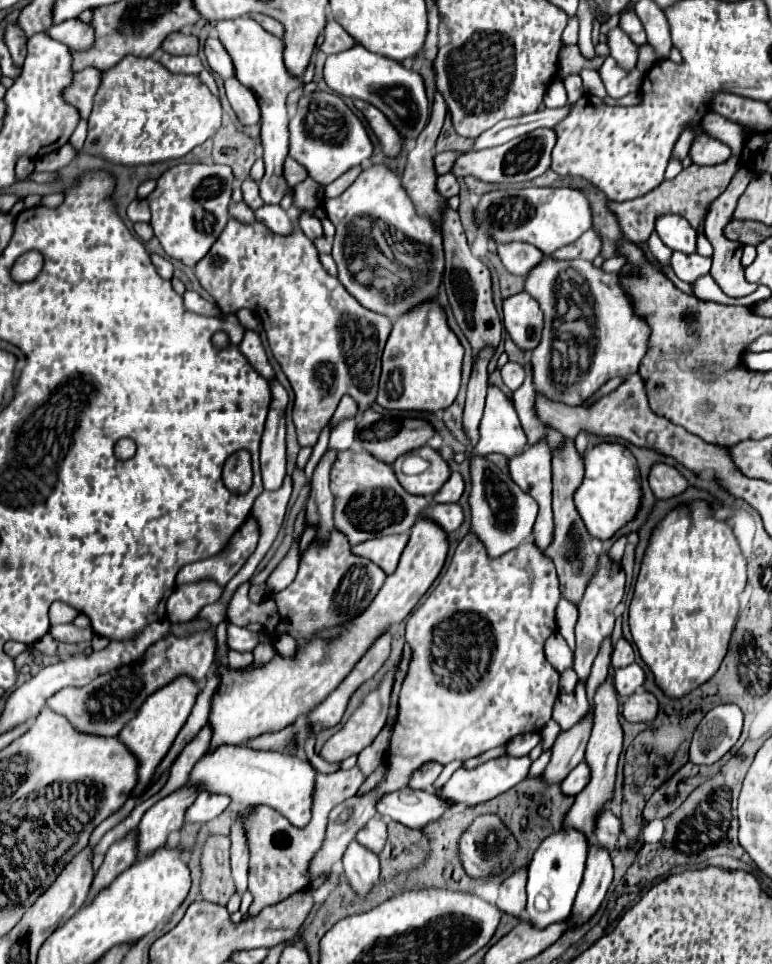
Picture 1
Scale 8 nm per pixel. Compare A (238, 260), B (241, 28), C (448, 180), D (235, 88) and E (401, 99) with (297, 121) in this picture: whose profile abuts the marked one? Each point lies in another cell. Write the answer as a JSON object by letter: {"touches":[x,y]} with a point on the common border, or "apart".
{"A":"apart","B":{"touches":[288,134]},"C":"apart","D":"apart","E":{"touches":[334,92]}}

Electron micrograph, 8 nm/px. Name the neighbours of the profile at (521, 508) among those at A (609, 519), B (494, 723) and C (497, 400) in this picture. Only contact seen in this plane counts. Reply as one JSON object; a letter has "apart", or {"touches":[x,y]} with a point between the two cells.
{"A":"apart","B":{"touches":[502,554]},"C":{"touches":[478,454]}}

